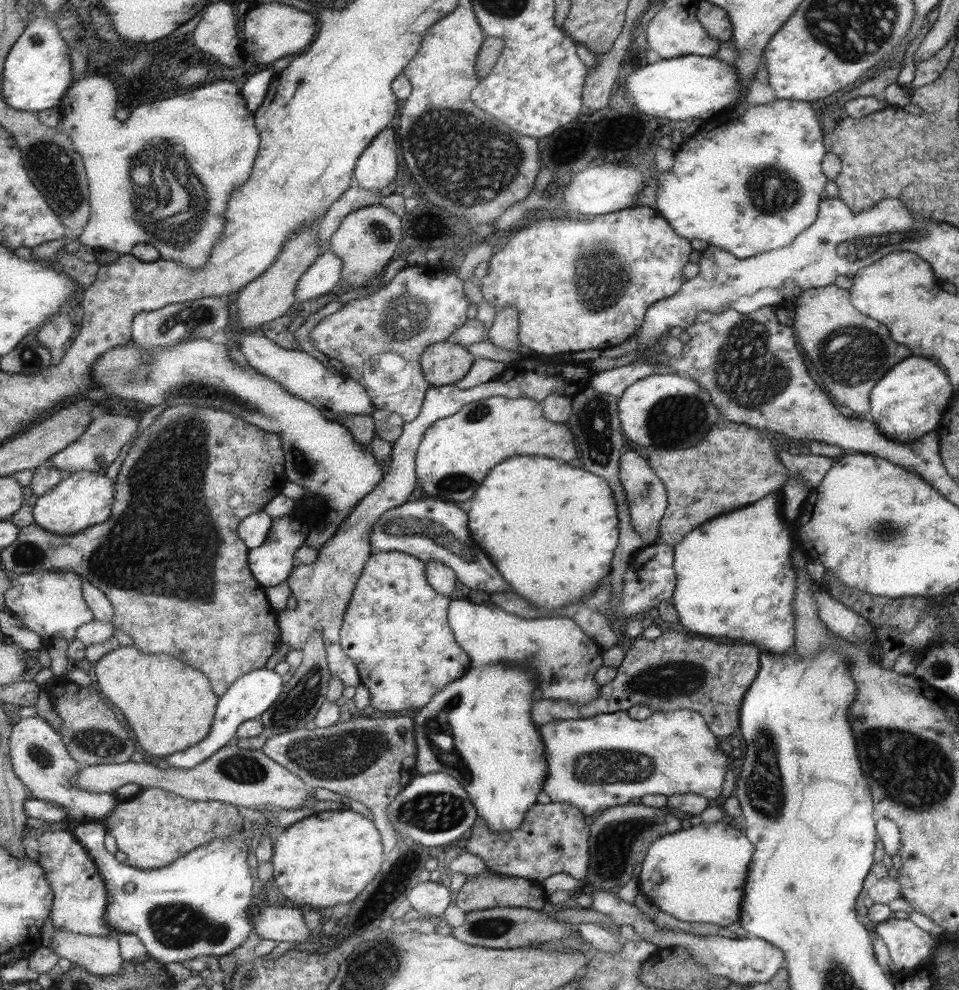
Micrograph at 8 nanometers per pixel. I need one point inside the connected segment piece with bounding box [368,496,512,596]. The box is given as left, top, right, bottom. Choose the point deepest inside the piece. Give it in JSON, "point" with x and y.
{"point":[428,529]}

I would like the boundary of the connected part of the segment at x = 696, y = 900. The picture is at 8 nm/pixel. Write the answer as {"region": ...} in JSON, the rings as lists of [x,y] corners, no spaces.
{"region":[[[724,820],[702,823],[690,830],[680,830],[670,836],[655,840],[648,849],[640,870],[641,896],[658,906],[660,911],[682,920],[682,922],[706,922],[730,926],[741,920],[740,906],[744,898],[744,884],[748,882],[749,866],[753,862],[756,845],[740,830],[730,828]]]}

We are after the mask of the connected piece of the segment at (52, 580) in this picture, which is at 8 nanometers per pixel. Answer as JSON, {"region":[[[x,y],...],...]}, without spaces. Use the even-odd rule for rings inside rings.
{"region":[[[40,569],[32,573],[10,574],[12,588],[5,595],[6,605],[35,632],[42,636],[47,646],[64,638],[69,643],[78,637],[78,630],[97,619],[90,609],[84,592],[85,577],[76,572]]]}

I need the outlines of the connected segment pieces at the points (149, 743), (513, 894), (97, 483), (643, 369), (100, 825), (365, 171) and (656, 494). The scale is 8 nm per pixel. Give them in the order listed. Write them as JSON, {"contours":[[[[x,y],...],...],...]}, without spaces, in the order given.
{"contours":[[[[126,646],[106,655],[96,664],[95,671],[95,684],[101,687],[106,696],[122,710],[138,736],[138,744],[148,754],[166,758],[192,749],[206,739],[213,730],[218,696],[214,696],[212,686],[202,672],[182,664],[174,656],[168,656],[168,654],[150,656],[139,652],[134,646]]],[[[490,870],[482,874],[467,876],[460,891],[454,895],[454,903],[462,912],[486,910],[496,907],[531,908],[542,911],[546,902],[545,888],[539,881],[523,879],[516,876],[500,875]]],[[[82,470],[67,476],[54,490],[39,497],[35,505],[36,522],[42,527],[58,533],[59,535],[74,535],[86,529],[108,522],[112,518],[114,504],[116,504],[116,483],[115,479],[108,478],[105,472]]],[[[638,358],[627,365],[592,374],[587,383],[600,394],[620,398],[630,385],[641,378],[654,374],[654,372],[656,372],[654,365]]],[[[107,821],[74,823],[70,827],[78,840],[89,850],[108,884],[110,904],[106,919],[110,921],[116,933],[134,933],[144,943],[149,957],[165,965],[182,963],[196,956],[224,956],[246,942],[250,930],[253,929],[248,918],[248,906],[252,900],[252,884],[254,884],[248,866],[246,839],[248,836],[254,838],[254,834],[260,836],[262,834],[260,828],[253,827],[246,832],[236,832],[226,838],[214,839],[188,852],[186,856],[174,860],[170,866],[156,870],[142,870],[134,868],[129,862],[127,864],[120,862],[116,858],[116,853],[112,854],[106,848],[106,836],[109,833]]],[[[386,128],[358,160],[353,184],[370,192],[387,191],[388,184],[398,174],[398,144],[396,129]]],[[[634,450],[623,452],[620,456],[619,478],[627,496],[627,502],[632,518],[632,526],[638,536],[647,543],[647,545],[656,544],[656,537],[660,534],[660,524],[666,508],[666,490],[664,484],[654,476],[652,468],[646,468],[646,460],[636,454]]]]}

